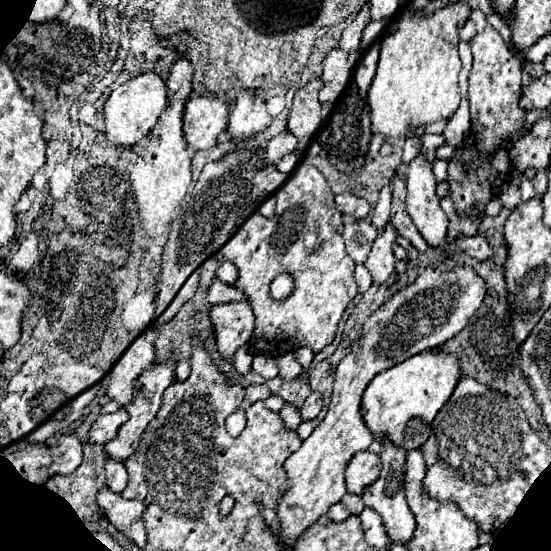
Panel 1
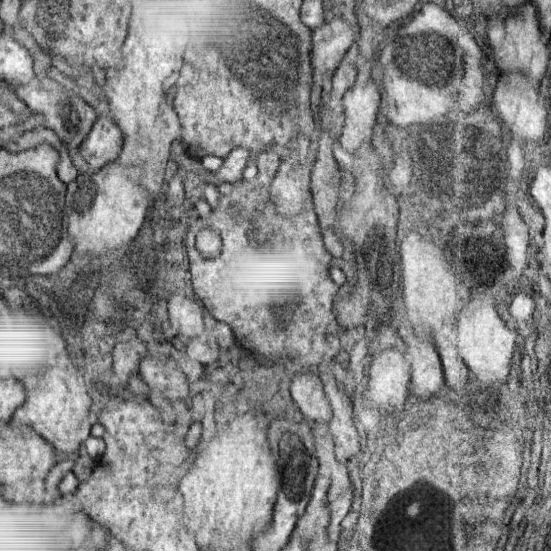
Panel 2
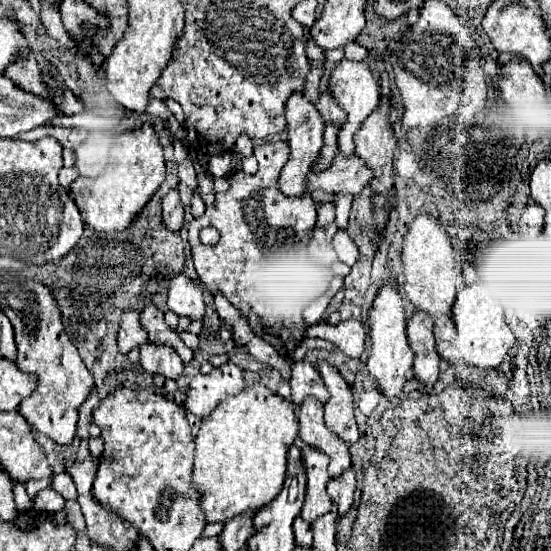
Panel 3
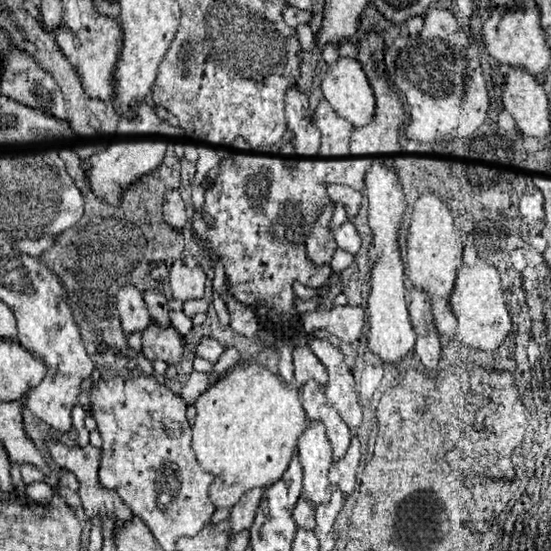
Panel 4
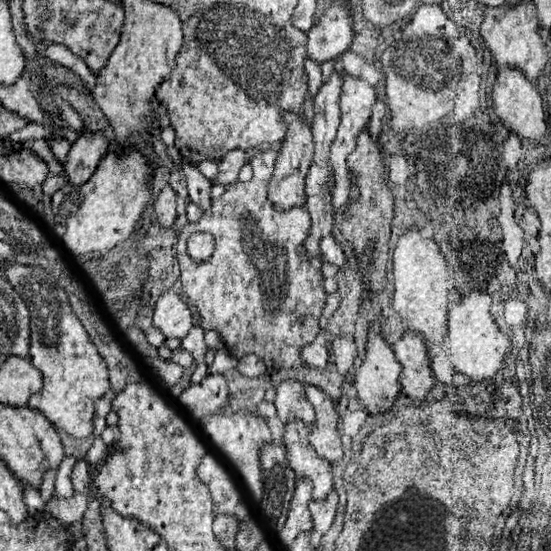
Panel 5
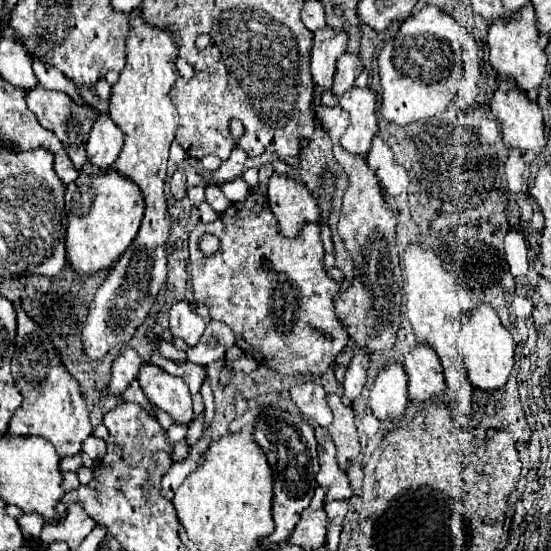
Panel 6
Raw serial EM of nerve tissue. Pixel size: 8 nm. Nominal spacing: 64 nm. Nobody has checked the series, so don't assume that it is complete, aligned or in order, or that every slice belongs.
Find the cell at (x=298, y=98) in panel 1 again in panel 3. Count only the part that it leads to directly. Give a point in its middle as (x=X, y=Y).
(x=340, y=415)

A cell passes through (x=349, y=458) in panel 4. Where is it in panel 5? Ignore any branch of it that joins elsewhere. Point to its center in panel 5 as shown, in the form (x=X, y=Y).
(x=323, y=513)

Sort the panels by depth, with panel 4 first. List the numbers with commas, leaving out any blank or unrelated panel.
4, 3, 5, 2, 6, 1

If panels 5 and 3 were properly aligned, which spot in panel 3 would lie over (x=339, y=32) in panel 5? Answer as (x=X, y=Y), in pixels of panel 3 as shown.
(x=344, y=28)

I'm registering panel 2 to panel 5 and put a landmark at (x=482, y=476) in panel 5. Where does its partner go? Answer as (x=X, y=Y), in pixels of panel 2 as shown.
(x=487, y=472)

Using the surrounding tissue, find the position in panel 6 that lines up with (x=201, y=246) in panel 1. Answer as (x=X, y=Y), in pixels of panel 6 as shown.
(x=367, y=274)

